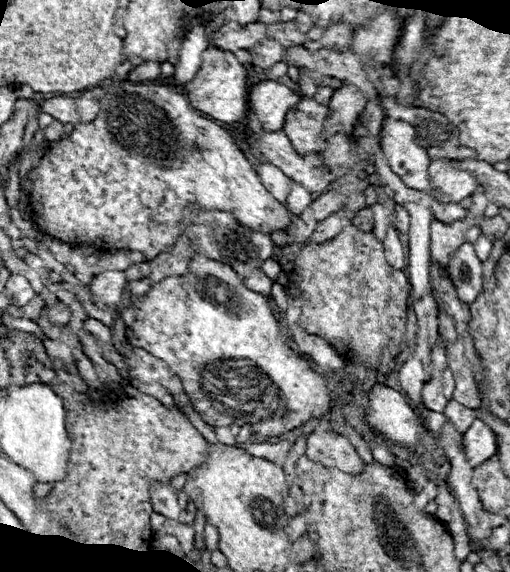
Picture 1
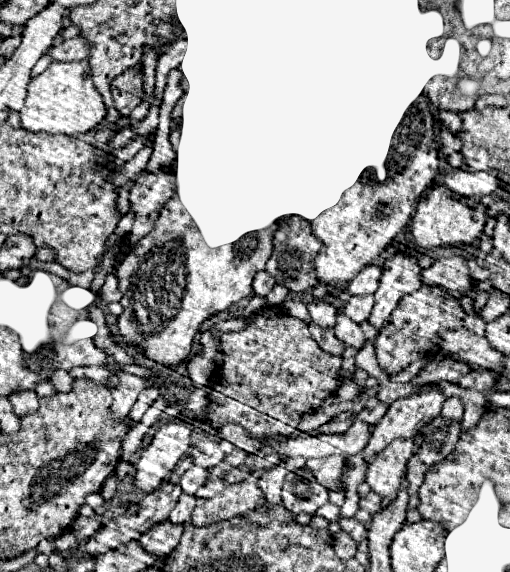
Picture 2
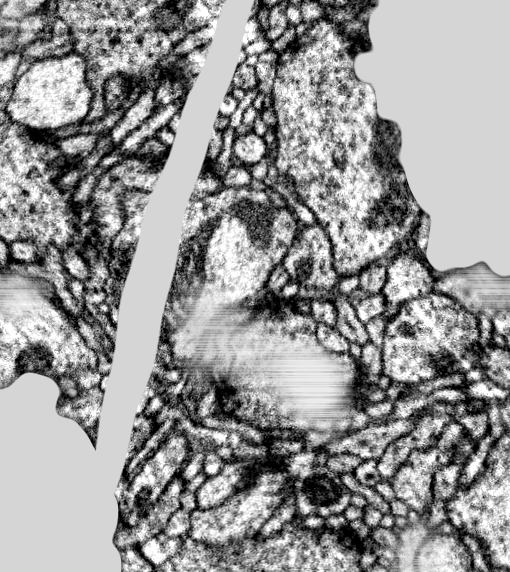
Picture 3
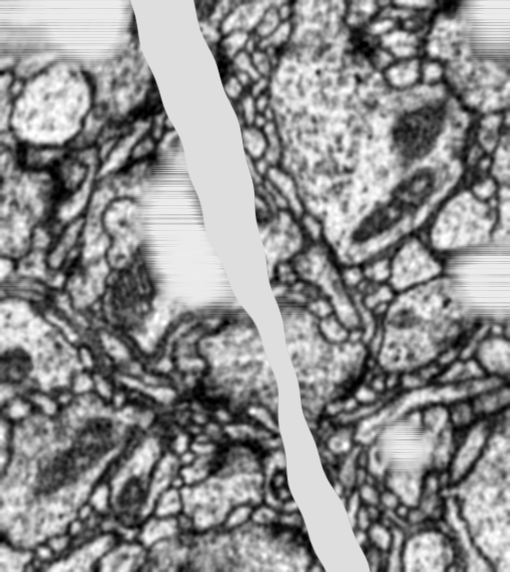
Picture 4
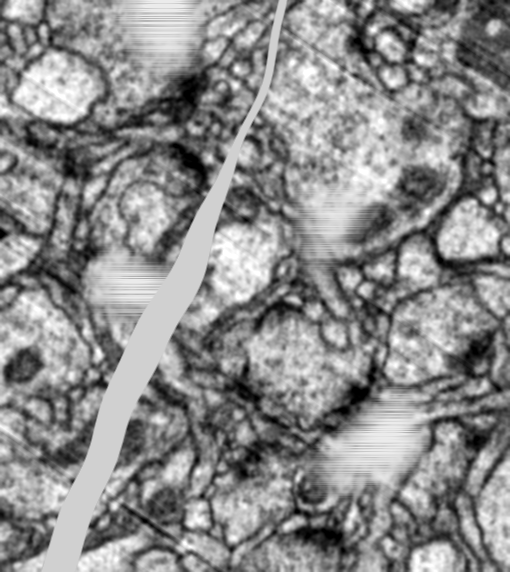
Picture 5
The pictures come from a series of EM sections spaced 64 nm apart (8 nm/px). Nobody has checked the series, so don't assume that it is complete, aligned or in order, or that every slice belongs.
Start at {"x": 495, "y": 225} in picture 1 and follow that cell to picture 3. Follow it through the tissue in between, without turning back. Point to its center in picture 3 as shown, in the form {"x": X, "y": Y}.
{"x": 386, "y": 538}

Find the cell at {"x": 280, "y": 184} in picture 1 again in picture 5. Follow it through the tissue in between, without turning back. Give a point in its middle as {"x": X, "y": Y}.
{"x": 381, "y": 267}

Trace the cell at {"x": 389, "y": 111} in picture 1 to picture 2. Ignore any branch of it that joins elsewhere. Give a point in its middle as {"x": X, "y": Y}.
{"x": 454, "y": 407}

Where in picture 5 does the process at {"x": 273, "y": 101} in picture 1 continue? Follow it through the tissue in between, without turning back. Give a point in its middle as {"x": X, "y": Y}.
{"x": 497, "y": 293}

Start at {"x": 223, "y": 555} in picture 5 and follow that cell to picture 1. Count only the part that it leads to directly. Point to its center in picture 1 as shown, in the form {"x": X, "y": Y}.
{"x": 478, "y": 441}

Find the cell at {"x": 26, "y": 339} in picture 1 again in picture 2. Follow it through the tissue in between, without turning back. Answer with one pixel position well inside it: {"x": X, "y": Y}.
{"x": 128, "y": 89}

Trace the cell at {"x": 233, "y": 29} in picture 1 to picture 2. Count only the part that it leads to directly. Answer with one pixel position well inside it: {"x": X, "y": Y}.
{"x": 505, "y": 240}

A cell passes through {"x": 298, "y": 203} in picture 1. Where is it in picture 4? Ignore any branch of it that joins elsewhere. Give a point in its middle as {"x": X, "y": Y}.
{"x": 384, "y": 295}

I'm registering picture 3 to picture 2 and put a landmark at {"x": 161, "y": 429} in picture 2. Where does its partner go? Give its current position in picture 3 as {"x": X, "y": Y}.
{"x": 164, "y": 438}

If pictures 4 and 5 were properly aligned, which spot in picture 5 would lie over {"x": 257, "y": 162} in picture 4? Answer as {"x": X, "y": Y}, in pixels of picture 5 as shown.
{"x": 243, "y": 170}

